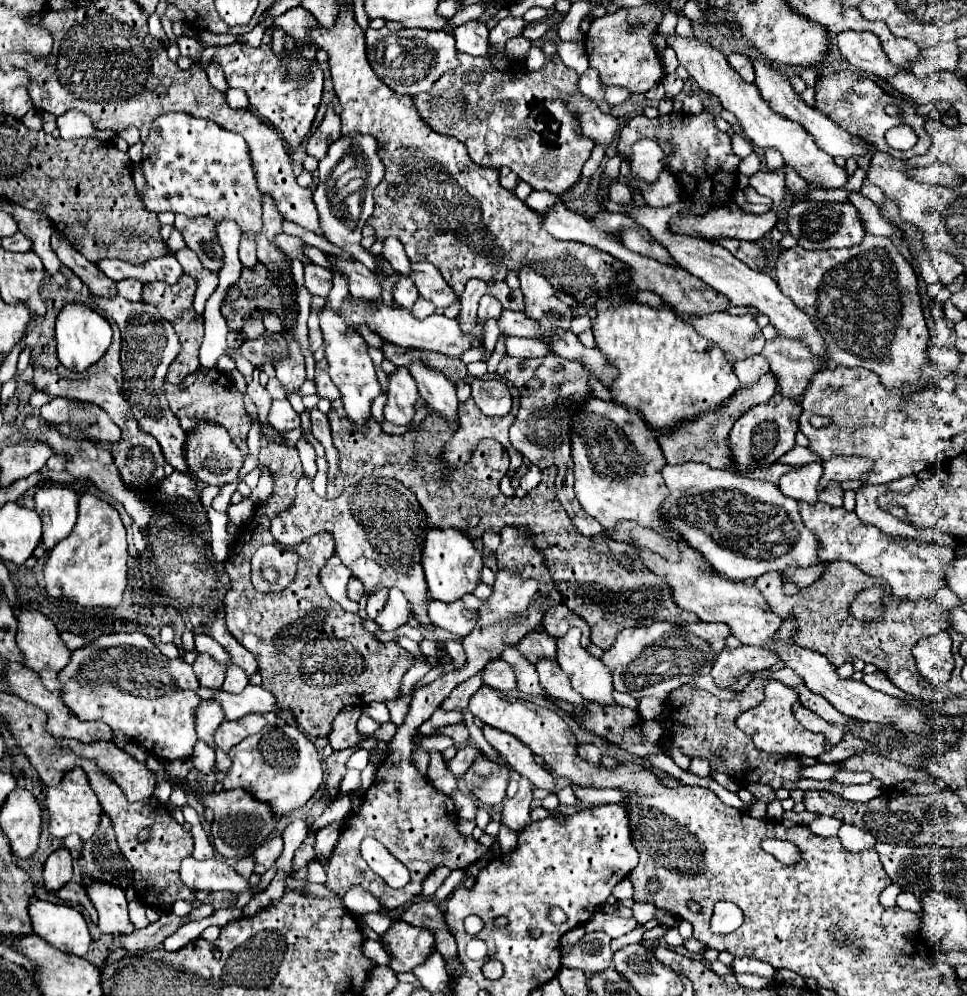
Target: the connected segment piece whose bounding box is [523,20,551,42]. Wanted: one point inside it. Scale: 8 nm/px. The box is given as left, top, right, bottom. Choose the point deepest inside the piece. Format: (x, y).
(534, 31)

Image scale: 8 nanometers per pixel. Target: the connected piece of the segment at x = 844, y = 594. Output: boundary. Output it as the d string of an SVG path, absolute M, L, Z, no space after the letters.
M831 562L827 564L825 568L825 574L813 582L813 586L809 588L801 588L797 594L793 596L785 596L783 590L781 590L781 574L779 572L769 572L769 574L763 574L761 578L755 578L755 588L763 594L763 598L767 600L769 608L781 616L781 618L787 618L787 616L793 616L799 624L799 630L795 634L795 644L797 646L805 646L809 650L817 650L821 654L825 654L829 658L829 662L833 662L835 666L841 666L843 662L851 662L853 658L861 658L863 662L871 662L875 664L881 672L885 672L889 676L889 680L899 688L903 690L905 694L911 694L919 700L925 700L925 702L931 702L931 704L937 704L933 702L935 694L939 698L939 686L927 682L927 680L921 680L921 674L915 666L915 660L913 660L913 654L911 654L911 648L919 642L919 638L923 636L931 636L935 628L947 628L947 612L935 604L935 600L931 598L919 598L919 600L905 600L905 602L897 602L893 598L893 594L885 592L885 614L883 614L883 620L881 622L861 622L861 620L855 620L849 616L847 608L851 604L851 600L855 598L855 594L863 588L869 588L873 584L877 584L875 578L869 578L867 574L863 574L857 566L849 564L849 562Z

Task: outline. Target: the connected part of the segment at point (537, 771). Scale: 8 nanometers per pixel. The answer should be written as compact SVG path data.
M485 726L483 734L487 738L487 742L503 756L503 760L523 778L531 780L533 786L537 788L545 788L551 790L553 788L553 776L539 764L535 764L531 750L521 744L517 738L513 738L511 734L505 734L497 728Z

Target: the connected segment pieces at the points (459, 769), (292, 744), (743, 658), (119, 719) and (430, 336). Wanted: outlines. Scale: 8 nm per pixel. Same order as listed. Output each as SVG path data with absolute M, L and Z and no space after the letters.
M463 746L461 750L457 750L457 754L451 758L451 760L445 760L445 766L447 770L453 774L453 776L463 776L465 770L471 766L471 762L479 756L479 750L477 748L471 748L471 746Z
M267 726L255 736L249 736L241 744L233 746L233 750L229 750L229 756L233 760L233 766L225 774L225 790L243 788L255 798L269 802L277 816L287 816L295 808L307 804L307 800L315 796L323 782L319 752L313 742L295 726Z
M755 646L725 648L719 654L719 658L717 658L717 662L711 670L711 676L713 676L713 680L719 688L727 688L743 672L747 672L747 670L767 670L777 662L779 662L777 652L769 646L761 646L761 648L755 648Z
M141 632L99 636L95 642L73 650L69 664L59 672L57 678L63 686L61 700L69 712L73 712L73 716L81 718L83 722L101 720L113 730L123 732L123 736L131 742L139 742L147 752L153 752L163 762L185 760L193 754L193 746L199 740L195 732L195 712L203 702L203 698L197 696L197 676L183 658L171 660L163 656L149 636Z
M353 300L353 304L343 302L339 310L347 318L347 322L351 322L357 330L363 322L363 324L367 324L367 328L371 332L377 332L387 342L393 342L393 344L405 346L405 348L419 348L419 350L439 352L439 354L455 358L455 360L459 360L465 354L465 350L473 348L475 342L483 342L483 338L485 338L485 322L483 320L477 320L475 326L465 334L461 330L459 318L447 318L443 314L431 314L425 320L415 320L411 316L411 312L401 308L401 306L397 306L397 308L387 308L387 306L375 308L373 304L365 304L363 300Z

